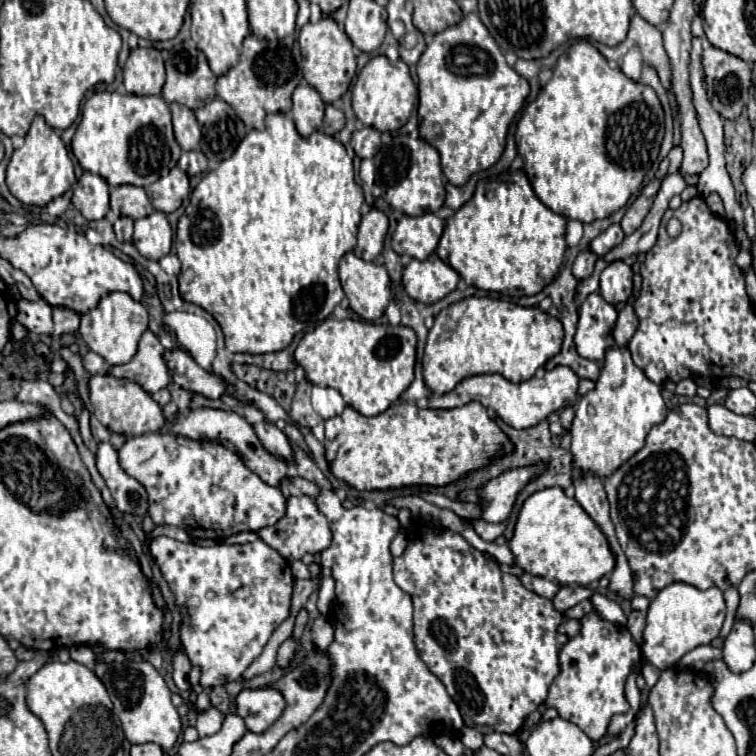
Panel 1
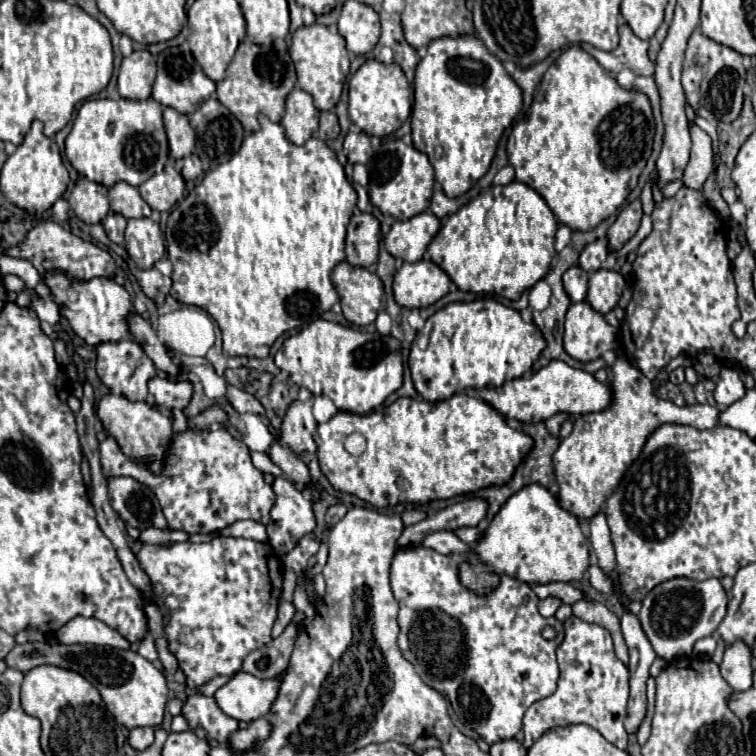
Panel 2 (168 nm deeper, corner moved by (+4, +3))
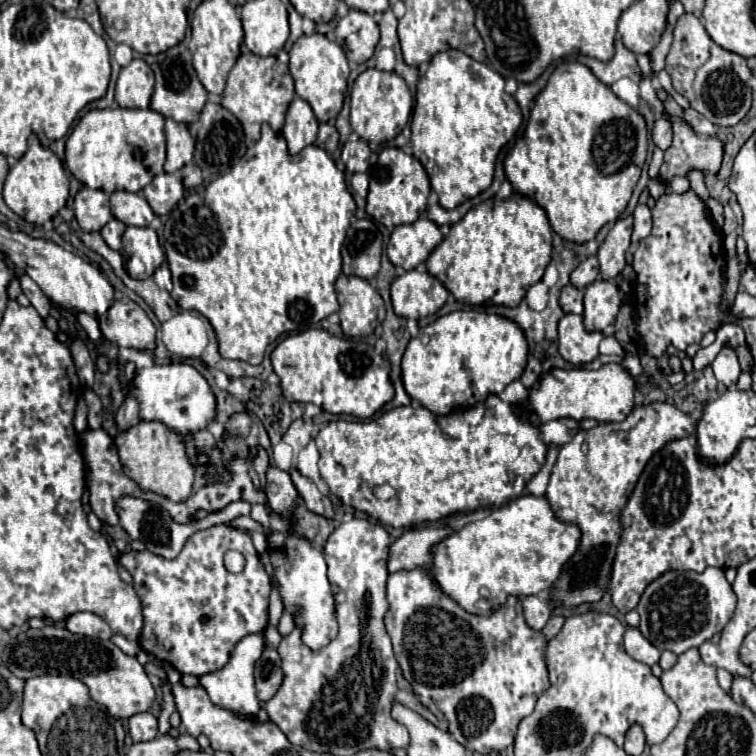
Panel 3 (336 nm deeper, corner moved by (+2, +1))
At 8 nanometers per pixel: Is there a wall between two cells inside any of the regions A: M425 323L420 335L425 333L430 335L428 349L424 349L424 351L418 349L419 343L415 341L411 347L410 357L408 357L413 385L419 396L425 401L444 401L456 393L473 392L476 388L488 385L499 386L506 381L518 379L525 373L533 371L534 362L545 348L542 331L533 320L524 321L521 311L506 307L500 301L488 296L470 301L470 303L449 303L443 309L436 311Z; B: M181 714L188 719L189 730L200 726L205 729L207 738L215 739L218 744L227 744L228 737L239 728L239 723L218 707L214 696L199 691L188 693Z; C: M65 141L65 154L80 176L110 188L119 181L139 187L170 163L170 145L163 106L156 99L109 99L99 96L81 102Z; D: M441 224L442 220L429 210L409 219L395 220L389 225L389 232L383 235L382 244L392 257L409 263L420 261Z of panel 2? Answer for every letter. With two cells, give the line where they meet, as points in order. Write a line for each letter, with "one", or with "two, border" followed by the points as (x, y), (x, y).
A: one
B: one
C: one
D: one

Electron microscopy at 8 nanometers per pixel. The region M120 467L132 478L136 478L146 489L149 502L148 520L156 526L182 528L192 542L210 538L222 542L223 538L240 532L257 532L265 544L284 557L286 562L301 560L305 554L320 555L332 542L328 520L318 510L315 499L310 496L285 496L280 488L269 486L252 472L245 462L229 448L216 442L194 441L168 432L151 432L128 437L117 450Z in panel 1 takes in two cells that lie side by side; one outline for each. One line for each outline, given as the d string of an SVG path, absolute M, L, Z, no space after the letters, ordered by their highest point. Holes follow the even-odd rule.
M151 432L128 437L117 450L120 467L132 478L136 478L146 489L149 502L148 520L156 526L182 528L192 542L210 538L222 542L223 538L240 532L258 532L273 526L286 513L286 498L280 488L269 486L252 472L245 462L229 448L216 442L194 441L168 432Z
M290 496L286 499L286 513L276 524L267 526L257 532L265 544L271 546L284 557L286 562L301 560L305 554L320 555L332 542L328 520L318 510L315 499L310 496Z

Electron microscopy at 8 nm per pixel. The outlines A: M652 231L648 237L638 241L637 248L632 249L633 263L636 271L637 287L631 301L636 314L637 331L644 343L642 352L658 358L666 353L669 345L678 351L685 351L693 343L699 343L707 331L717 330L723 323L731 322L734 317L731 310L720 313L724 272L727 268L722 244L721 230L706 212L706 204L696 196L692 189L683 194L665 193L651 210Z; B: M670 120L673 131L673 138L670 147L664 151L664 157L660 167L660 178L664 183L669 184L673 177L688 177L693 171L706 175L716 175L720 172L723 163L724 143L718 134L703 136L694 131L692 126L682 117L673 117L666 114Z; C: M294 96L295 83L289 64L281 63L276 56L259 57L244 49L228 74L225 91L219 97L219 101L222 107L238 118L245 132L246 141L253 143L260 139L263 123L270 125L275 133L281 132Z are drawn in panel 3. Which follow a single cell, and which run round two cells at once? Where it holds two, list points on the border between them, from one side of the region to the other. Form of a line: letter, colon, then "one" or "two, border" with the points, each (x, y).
A: one
B: one
C: one

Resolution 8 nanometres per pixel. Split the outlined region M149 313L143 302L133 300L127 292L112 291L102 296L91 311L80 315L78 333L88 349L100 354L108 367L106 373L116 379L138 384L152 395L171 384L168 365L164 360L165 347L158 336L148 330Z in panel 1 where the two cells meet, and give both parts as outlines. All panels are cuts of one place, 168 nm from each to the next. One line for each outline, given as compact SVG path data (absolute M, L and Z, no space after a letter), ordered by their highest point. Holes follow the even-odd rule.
M112 291L102 296L91 311L80 315L78 333L88 349L100 354L107 365L126 364L138 349L142 333L148 330L149 313L143 302L133 300L127 292Z
M151 330L142 333L135 356L126 364L109 365L106 373L116 379L138 384L152 395L171 384L168 365L164 360L165 347Z

